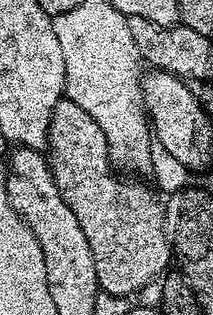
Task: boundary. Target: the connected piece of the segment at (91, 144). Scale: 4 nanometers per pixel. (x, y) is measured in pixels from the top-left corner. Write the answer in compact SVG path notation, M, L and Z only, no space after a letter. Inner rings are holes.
M62 99L53 109L49 124L47 160L55 179L55 187L59 187L59 195L63 195L63 203L71 207L71 212L75 214L83 236L91 247L91 256L95 259L95 275L102 294L125 297L128 293L137 293L170 268L169 260L172 262L175 254L165 231L165 206L162 198L156 197L158 194L152 184L144 185L141 182L144 180L133 175L122 175L114 170L107 151L107 138L103 136L99 123L95 123L95 119L91 119L91 115L83 111L83 107L68 99Z

